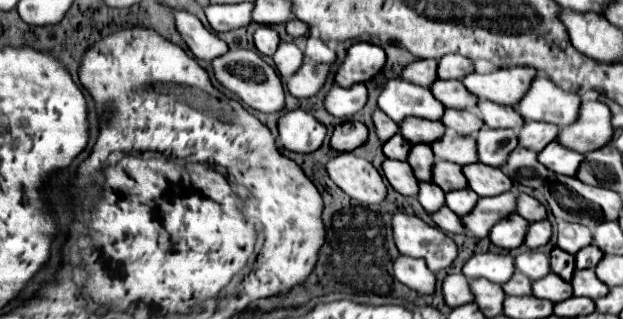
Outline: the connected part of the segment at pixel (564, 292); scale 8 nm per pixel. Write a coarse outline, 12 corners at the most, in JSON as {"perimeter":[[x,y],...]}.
{"perimeter":[[556,274],[532,282],[532,294],[550,302],[572,296],[572,286]]}

